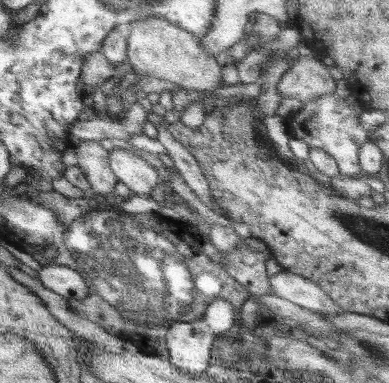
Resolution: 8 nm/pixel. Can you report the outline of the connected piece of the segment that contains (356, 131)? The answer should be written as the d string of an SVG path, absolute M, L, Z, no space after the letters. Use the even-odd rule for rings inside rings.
M335 92L321 94L308 102L302 102L301 108L287 119L289 134L303 139L308 147L319 147L326 151L337 163L341 174L362 177L358 161L359 148L368 140L368 131L360 122L359 113L350 109L345 98Z

